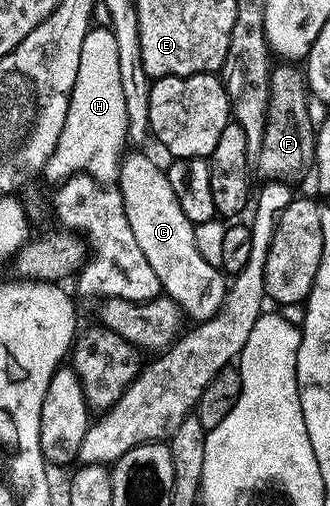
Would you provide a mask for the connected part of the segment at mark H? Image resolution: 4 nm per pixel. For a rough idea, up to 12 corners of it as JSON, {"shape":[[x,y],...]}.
{"shape":[[118,48],[85,52],[62,136],[56,184],[115,183],[127,142]]}

